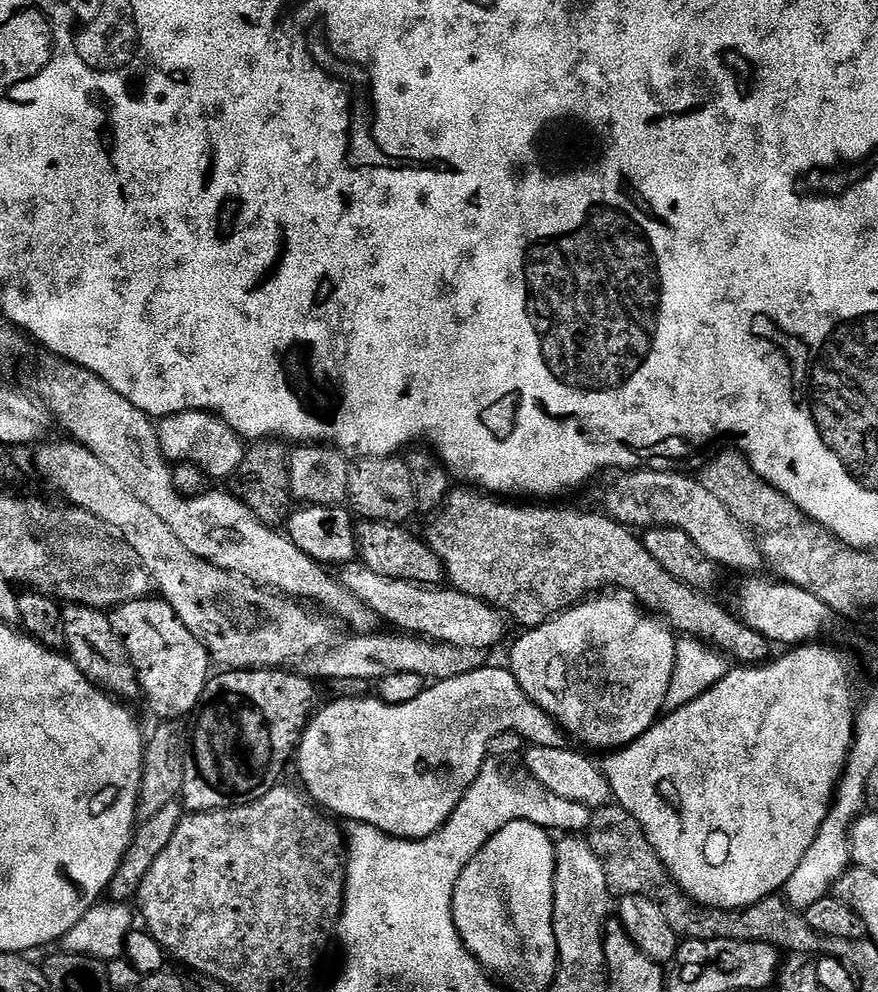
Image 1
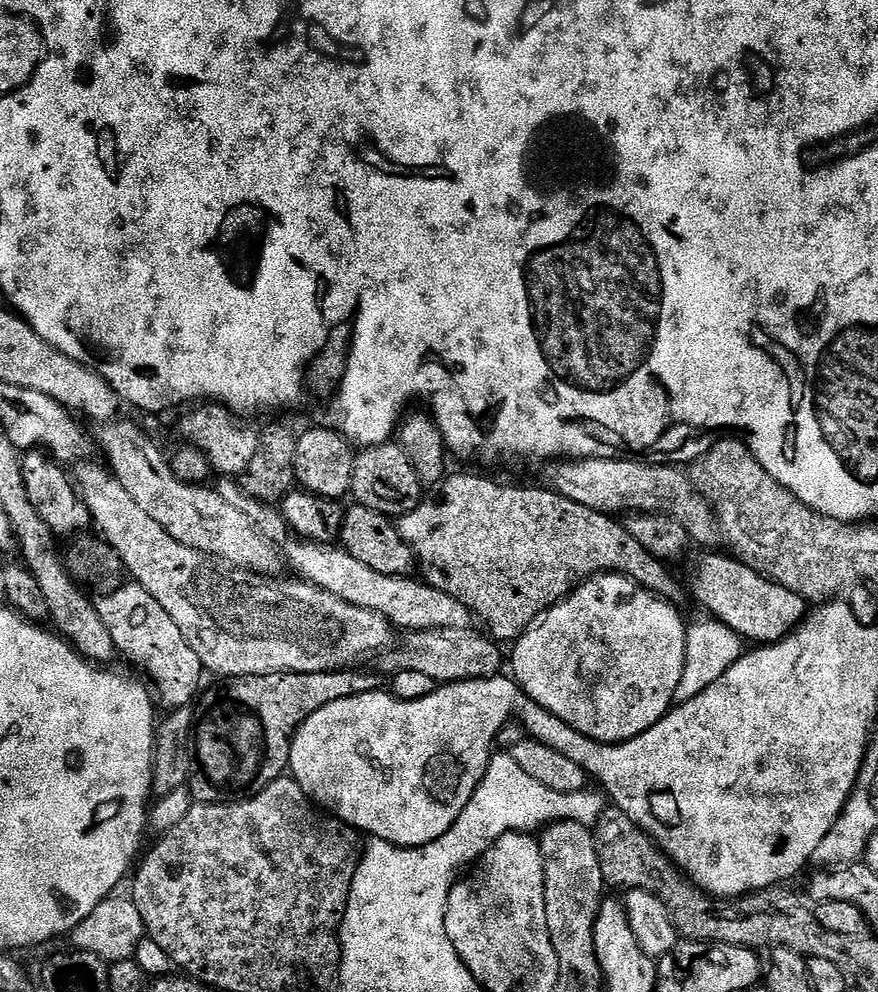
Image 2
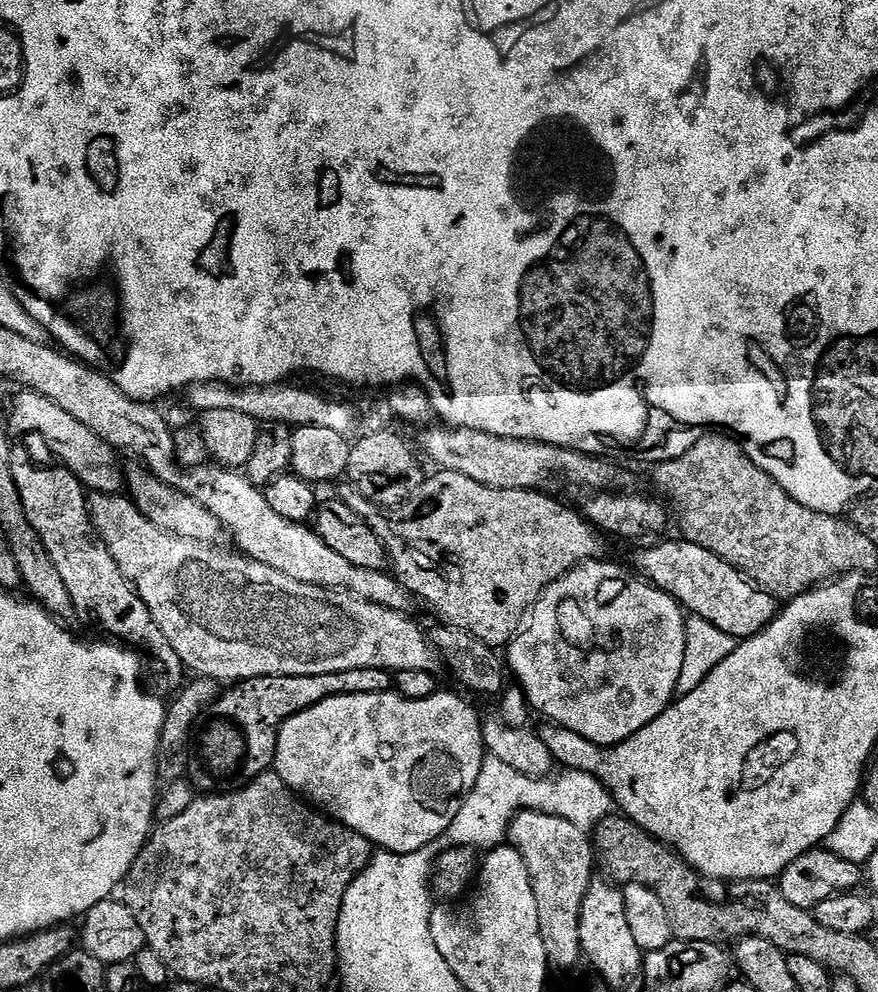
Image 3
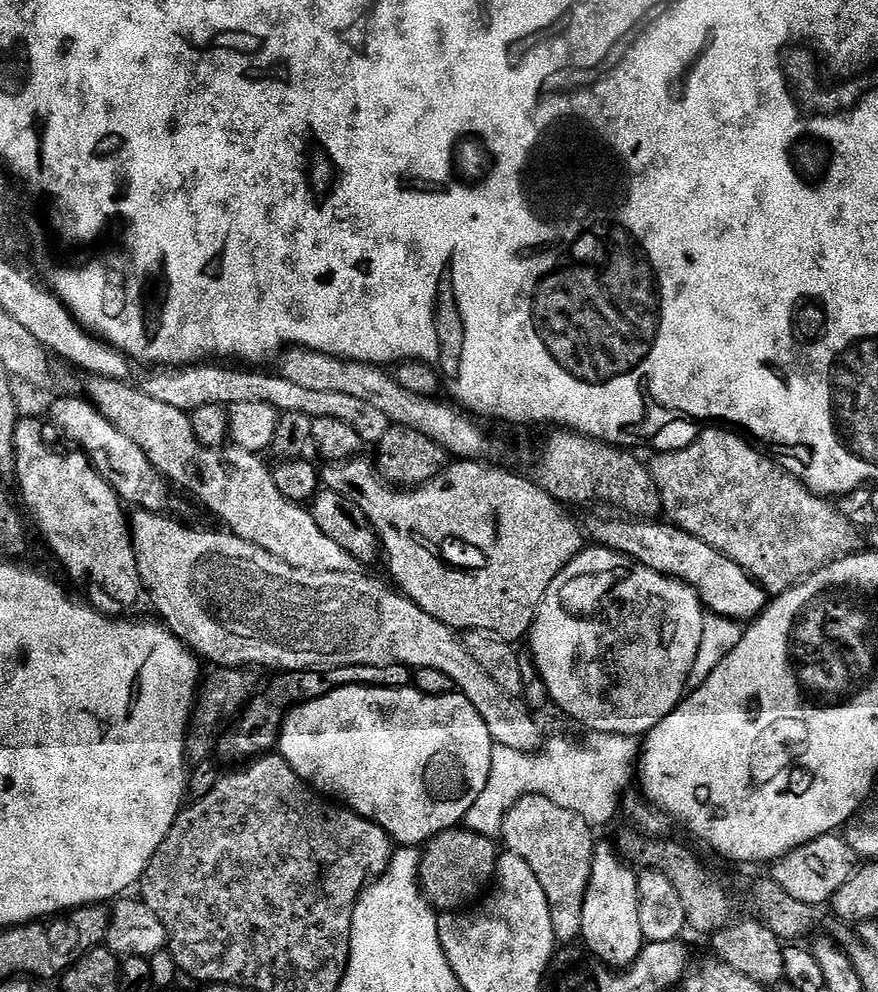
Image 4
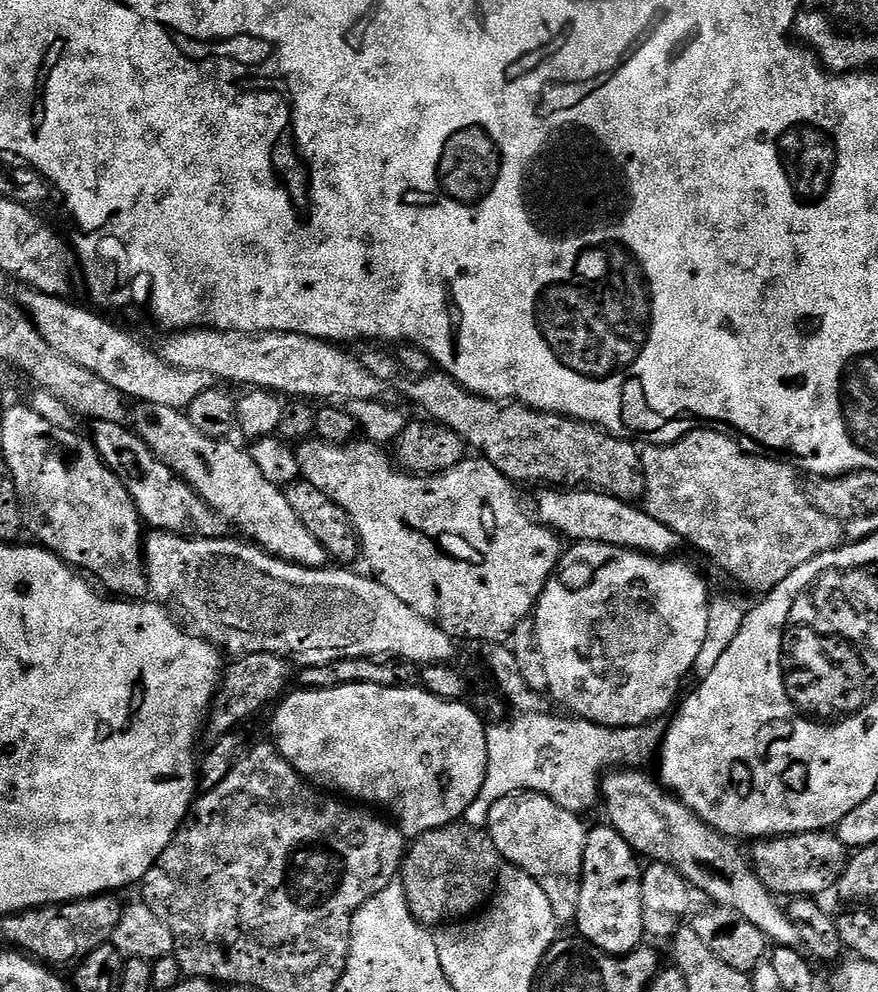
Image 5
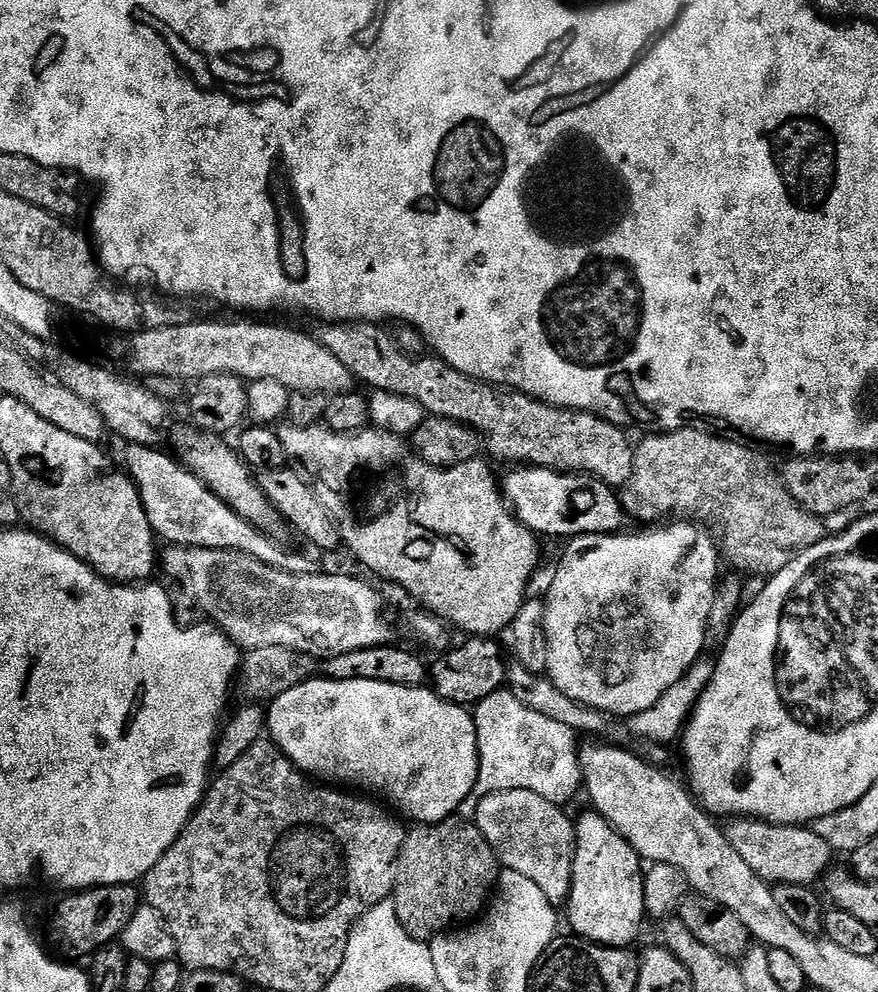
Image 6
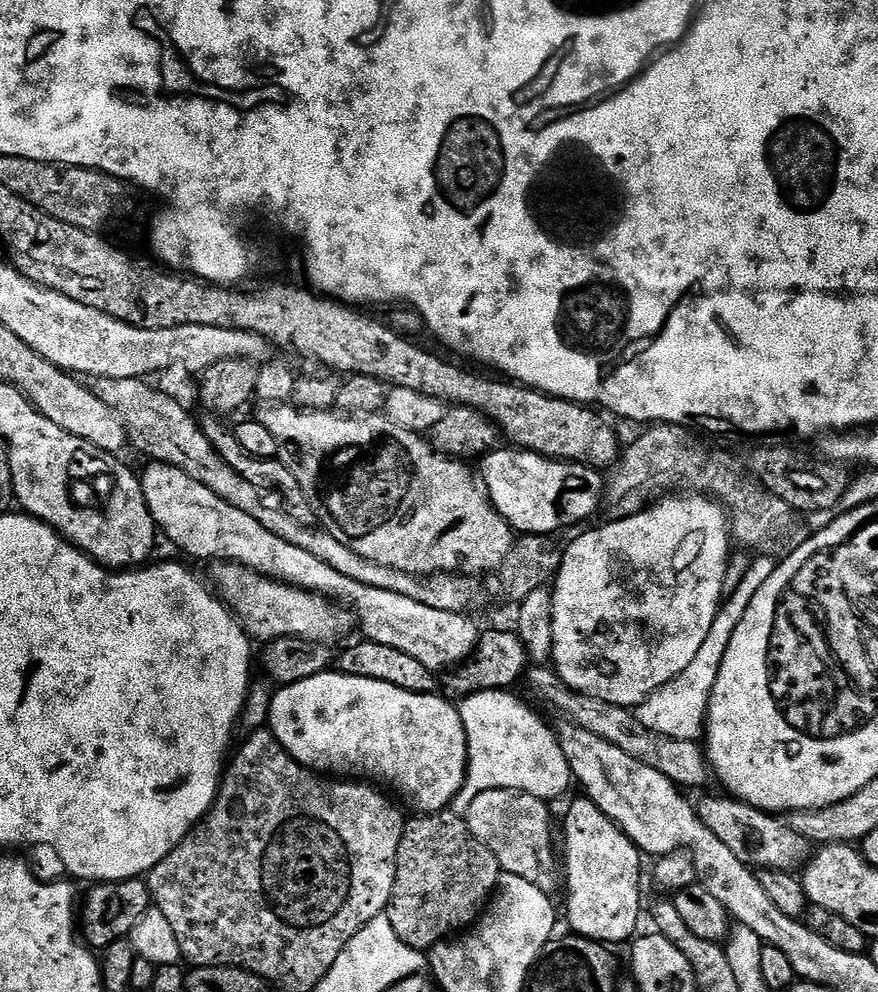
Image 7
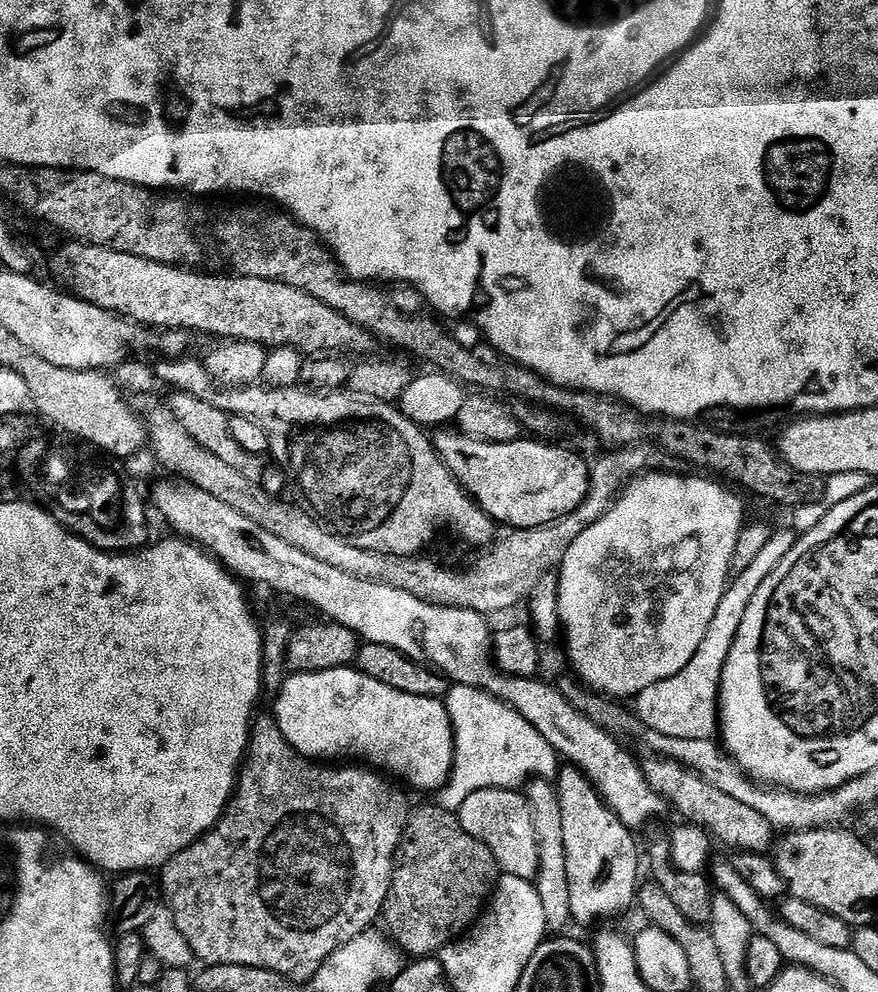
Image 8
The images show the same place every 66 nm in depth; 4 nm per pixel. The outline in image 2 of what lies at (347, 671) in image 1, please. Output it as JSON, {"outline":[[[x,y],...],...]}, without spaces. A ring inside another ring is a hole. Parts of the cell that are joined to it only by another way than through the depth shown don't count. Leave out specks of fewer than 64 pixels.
{"outline":[[[446,628],[442,632],[408,632],[404,645],[400,649],[397,647],[389,651],[383,657],[384,664],[392,668],[391,670],[419,670],[422,674],[434,678],[440,686],[457,684],[463,680],[485,680],[497,675],[501,671],[501,645],[487,635],[479,636],[472,631],[468,628],[462,630]]]}

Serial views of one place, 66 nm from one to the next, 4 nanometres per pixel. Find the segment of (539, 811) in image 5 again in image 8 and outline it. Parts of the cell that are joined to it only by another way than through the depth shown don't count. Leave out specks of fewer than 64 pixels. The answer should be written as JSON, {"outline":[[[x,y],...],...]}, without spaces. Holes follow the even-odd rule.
{"outline":[[[487,788],[478,790],[462,802],[458,819],[466,834],[478,838],[494,854],[501,873],[535,881],[540,873],[538,838],[532,821],[532,811],[525,793],[511,788]]]}

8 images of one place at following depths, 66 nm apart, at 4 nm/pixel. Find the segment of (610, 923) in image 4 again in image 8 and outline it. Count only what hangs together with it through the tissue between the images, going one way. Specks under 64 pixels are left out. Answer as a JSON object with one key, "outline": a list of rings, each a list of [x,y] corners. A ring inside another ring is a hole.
{"outline":[[[571,766],[561,767],[558,773],[558,791],[560,794],[560,809],[562,810],[562,842],[566,846],[566,878],[570,882],[570,910],[572,911],[572,920],[575,921],[575,923],[592,924],[595,920],[608,920],[611,916],[622,915],[631,904],[633,907],[633,905],[637,903],[638,885],[641,883],[640,860],[642,864],[642,848],[636,845],[636,840],[632,837],[635,836],[633,829],[626,827],[626,825],[608,809],[602,797],[596,793],[594,785],[580,773],[578,768]]]}

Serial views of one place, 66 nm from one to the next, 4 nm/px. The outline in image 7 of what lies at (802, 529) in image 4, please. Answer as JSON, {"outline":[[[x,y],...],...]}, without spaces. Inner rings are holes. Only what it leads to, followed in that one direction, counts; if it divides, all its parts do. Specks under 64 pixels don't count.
{"outline":[[[658,424],[645,427],[641,432],[644,433],[629,448],[627,445],[621,451],[619,460],[606,476],[606,508],[613,512],[613,517],[633,516],[643,512],[646,502],[657,494],[695,490],[719,501],[728,514],[731,539],[735,543],[737,540],[741,549],[752,554],[777,554],[801,543],[801,517],[798,513],[743,471],[735,472],[728,465],[726,457],[699,444],[687,427]]]}

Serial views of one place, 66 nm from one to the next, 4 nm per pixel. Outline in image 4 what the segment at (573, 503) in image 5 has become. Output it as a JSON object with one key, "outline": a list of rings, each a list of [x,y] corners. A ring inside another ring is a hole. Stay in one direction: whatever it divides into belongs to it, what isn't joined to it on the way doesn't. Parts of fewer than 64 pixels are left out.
{"outline":[[[619,518],[620,520],[592,520],[586,524],[586,532],[589,537],[592,536],[597,545],[602,548],[608,548],[611,552],[617,552],[623,556],[628,556],[635,560],[636,563],[646,566],[650,570],[654,570],[663,576],[669,576],[675,580],[681,580],[684,584],[688,584],[698,594],[701,604],[711,615],[724,616],[727,619],[739,622],[751,622],[768,607],[770,603],[769,593],[765,592],[755,580],[749,576],[746,570],[742,570],[742,566],[738,566],[738,562],[730,562],[730,558],[726,558],[718,550],[714,550],[714,546],[706,546],[706,542],[702,542],[702,538],[694,538],[686,530],[682,530],[678,525],[671,522],[663,522],[659,519],[654,520],[638,520],[635,518]]]}

